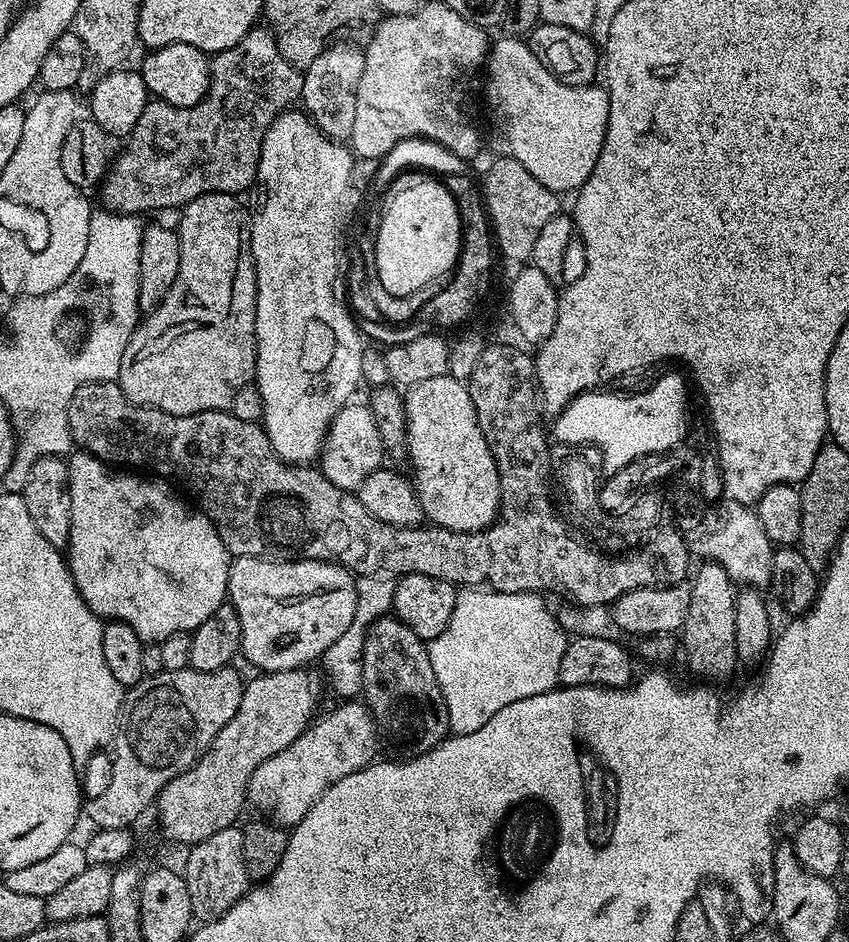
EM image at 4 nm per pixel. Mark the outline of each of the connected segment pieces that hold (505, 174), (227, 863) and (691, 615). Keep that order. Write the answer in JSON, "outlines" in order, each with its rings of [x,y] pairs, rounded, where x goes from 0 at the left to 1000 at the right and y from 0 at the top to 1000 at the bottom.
{"outlines":[[[[590,166],[582,170],[570,187],[570,195],[568,191],[568,207],[570,219],[575,223],[583,262],[588,271],[590,268],[598,276],[625,277],[629,256],[634,254],[638,240],[643,240],[643,236],[648,236],[648,231],[653,231],[661,224],[661,209],[638,193],[634,193],[605,168]]],[[[274,877],[266,881],[257,881],[257,885],[247,885],[238,894],[225,897],[220,901],[221,914],[214,920],[214,929],[219,936],[219,945],[224,945],[224,962],[227,973],[232,978],[244,979],[264,971],[271,962],[276,962],[286,953],[294,942],[287,899],[285,898],[285,882]]],[[[829,597],[826,603],[819,604],[813,616],[815,630],[813,631],[813,648],[808,652],[808,660],[803,668],[806,675],[806,688],[810,691],[810,709],[815,713],[821,713],[824,718],[830,718],[830,723],[853,722],[866,709],[869,709],[869,697],[867,694],[867,670],[865,669],[865,648],[867,646],[868,621],[863,619],[860,609],[845,598]]]]}

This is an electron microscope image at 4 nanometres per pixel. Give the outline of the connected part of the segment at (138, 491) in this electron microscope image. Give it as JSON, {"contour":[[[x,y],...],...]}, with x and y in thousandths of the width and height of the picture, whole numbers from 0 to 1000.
{"contour":[[[98,478],[86,481],[79,485],[82,567],[78,598],[101,643],[124,659],[141,658],[151,662],[171,682],[187,682],[238,665],[257,643],[266,640],[271,609],[269,585],[247,550],[230,538],[220,539],[210,528],[203,527],[204,519],[192,508],[138,499]]]}

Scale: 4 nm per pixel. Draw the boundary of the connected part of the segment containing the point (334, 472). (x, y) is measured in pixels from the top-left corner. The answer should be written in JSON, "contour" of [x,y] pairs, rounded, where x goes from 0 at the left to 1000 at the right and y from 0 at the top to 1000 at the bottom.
{"contour":[[[419,428],[406,429],[388,448],[382,475],[377,477],[375,485],[375,496],[384,508],[393,512],[393,516],[398,516],[404,522],[413,523],[418,523],[424,514],[431,512],[431,507],[450,496],[455,488],[441,439],[432,428]]]}

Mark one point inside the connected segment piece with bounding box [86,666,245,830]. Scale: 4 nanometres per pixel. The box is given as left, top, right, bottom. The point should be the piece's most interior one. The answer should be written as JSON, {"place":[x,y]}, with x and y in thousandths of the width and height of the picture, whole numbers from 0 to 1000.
{"place":[197,765]}

